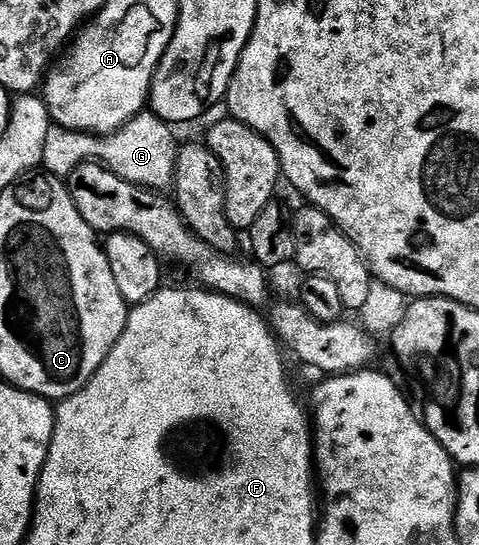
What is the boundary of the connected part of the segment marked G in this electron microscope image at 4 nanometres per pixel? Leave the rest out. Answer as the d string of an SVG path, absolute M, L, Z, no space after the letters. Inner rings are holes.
M152 112L135 115L126 126L120 126L112 134L98 136L88 132L64 130L59 125L50 125L47 140L43 144L41 166L57 178L68 179L70 172L80 162L96 160L102 166L114 170L120 178L158 192L165 192L174 185L179 142L173 139L174 127L161 121Z

